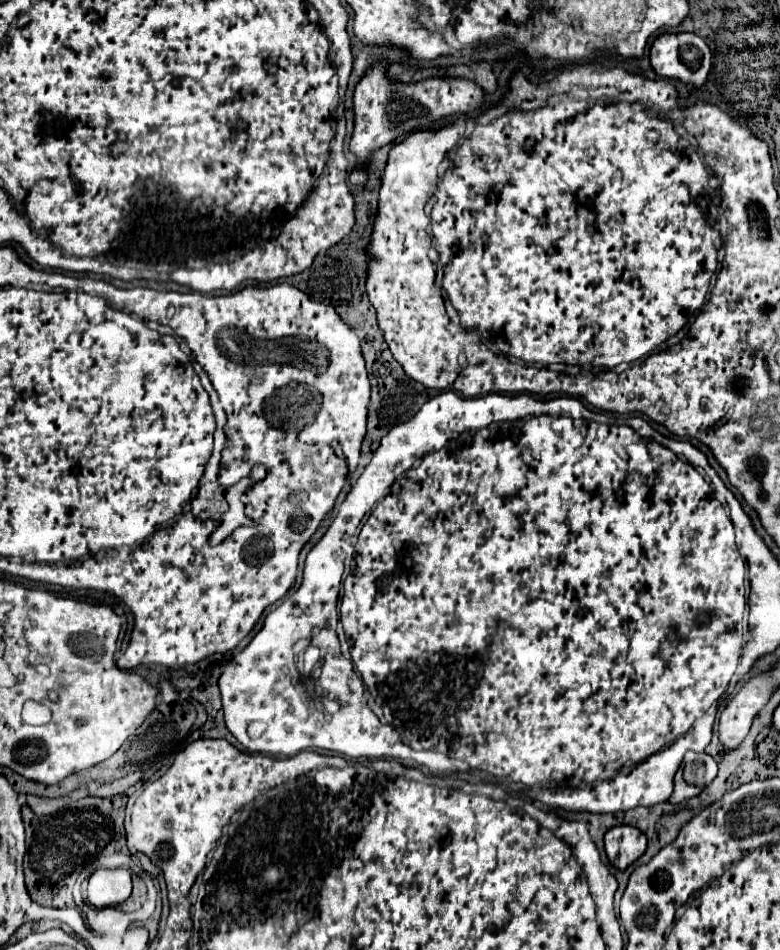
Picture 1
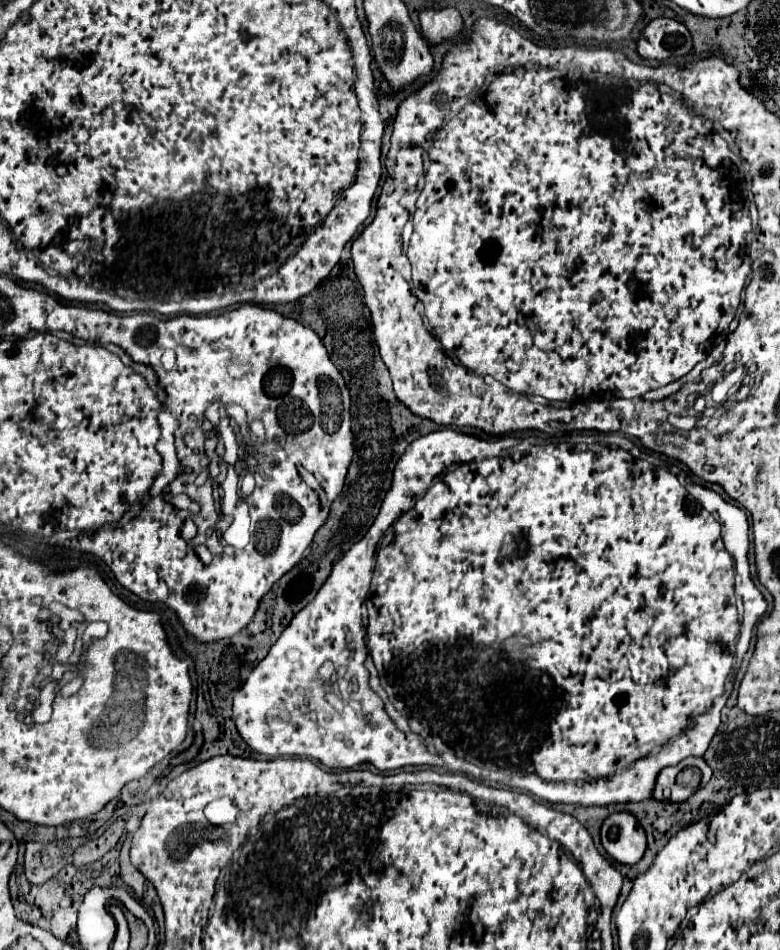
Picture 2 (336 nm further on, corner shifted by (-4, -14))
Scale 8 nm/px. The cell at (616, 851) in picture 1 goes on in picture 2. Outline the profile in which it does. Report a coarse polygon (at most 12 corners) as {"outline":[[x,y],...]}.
{"outline":[[631,813],[601,825],[601,845],[617,863],[635,865],[647,837]]}

